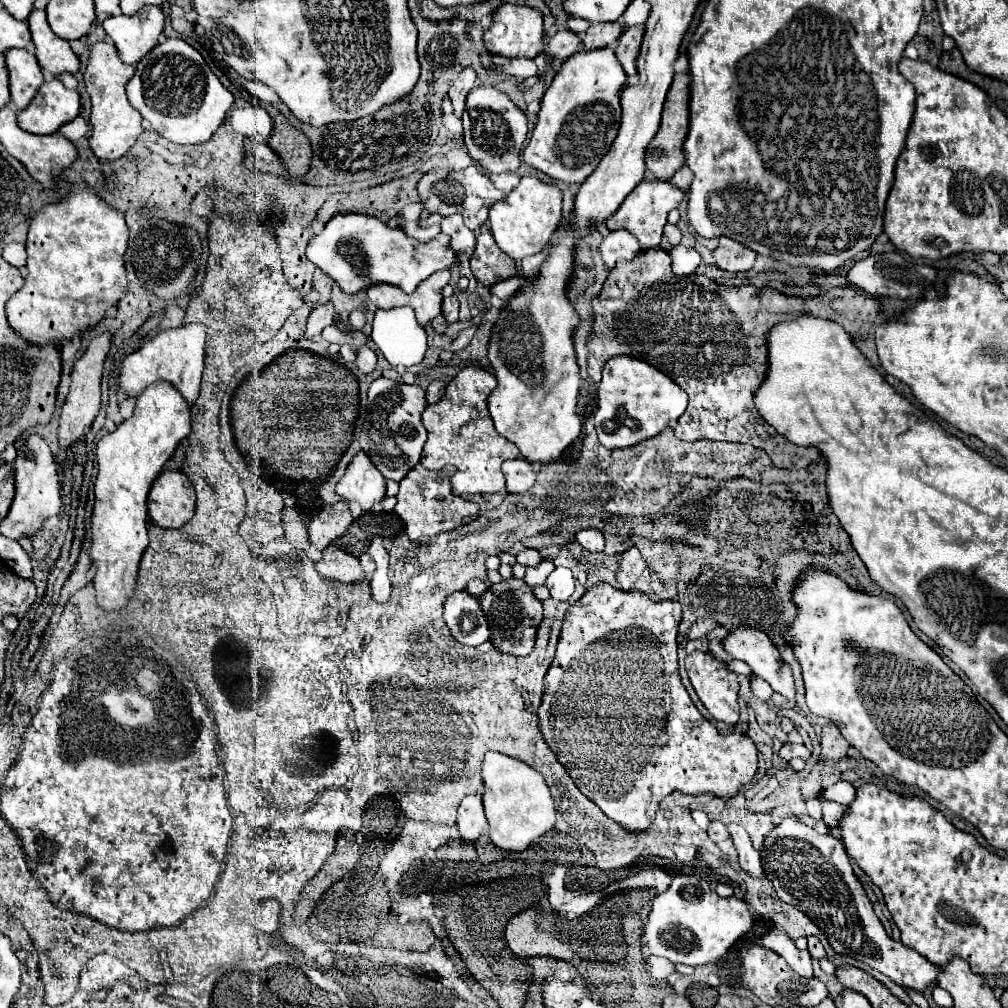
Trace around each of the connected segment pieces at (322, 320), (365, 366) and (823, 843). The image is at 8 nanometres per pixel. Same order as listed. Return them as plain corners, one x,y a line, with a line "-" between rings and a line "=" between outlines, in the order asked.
325,302
317,308
313,308
313,312
309,314
309,320
307,320
307,328
305,328
305,336
307,338
313,338
317,334
321,334
321,330
329,324
333,324
333,314
335,314
335,308
331,302
=
365,344
365,346
357,348
357,360
355,360
355,364
361,368
361,372
369,374
369,372
373,372
375,366
377,366
377,356
375,356
375,352
=
785,818
769,832
761,850
761,862
777,896
805,912
823,930
837,954
869,964
905,990
923,994
925,988
935,980
939,966
887,936
863,886
853,874
843,844
837,838
823,836
797,820

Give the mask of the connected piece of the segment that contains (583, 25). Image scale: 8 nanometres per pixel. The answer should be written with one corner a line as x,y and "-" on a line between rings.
573,16
573,18
569,18
569,24
567,24
567,26
569,26
571,32
583,36
583,34
587,32
587,28
591,26
591,22
589,22
589,20
583,20
583,18
579,18
579,16

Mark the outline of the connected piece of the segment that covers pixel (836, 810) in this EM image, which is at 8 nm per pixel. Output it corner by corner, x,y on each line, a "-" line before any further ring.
821,792
817,794
817,798
819,798
819,802
821,802
823,822
825,822
827,826
831,826
831,828
839,826
839,822
841,822
841,818
843,818
843,814
845,814
845,810
847,810
847,808
845,808
843,804
839,804
839,802
833,802
833,800
823,798
823,794
821,794

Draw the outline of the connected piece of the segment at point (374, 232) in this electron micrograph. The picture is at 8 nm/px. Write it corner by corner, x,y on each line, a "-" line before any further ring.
337,214
323,232
309,240
307,258
333,278
343,292
355,294
369,288
369,284
393,284
413,294
415,288
437,270
457,270
459,254
453,252
451,240
439,234
435,240
421,244
409,238
403,230
391,230
375,216
365,214

